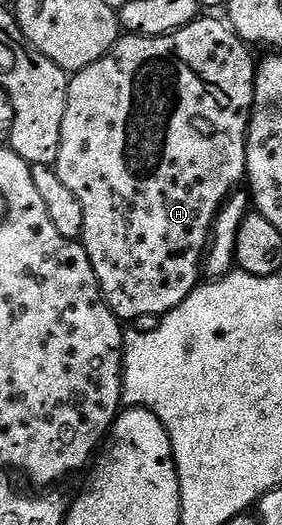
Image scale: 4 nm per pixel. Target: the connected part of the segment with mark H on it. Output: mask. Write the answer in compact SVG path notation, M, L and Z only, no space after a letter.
M200 16L199 20L164 37L120 36L117 44L104 57L74 74L67 82L59 158L53 168L61 183L65 183L65 187L69 187L73 195L77 195L77 203L81 203L81 211L85 214L81 244L89 255L89 263L93 263L93 271L97 275L99 289L107 306L123 323L135 321L138 317L159 319L163 314L171 313L178 305L185 303L187 296L201 283L219 210L228 197L242 186L239 184L244 184L247 175L247 128L251 122L251 108L255 98L257 61L256 58L251 58L252 50L244 45L226 20L214 21L211 17L214 16Z

